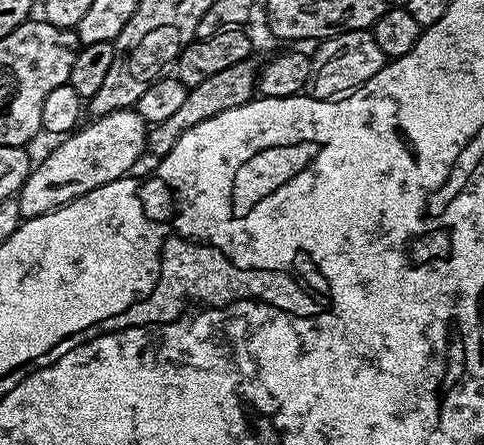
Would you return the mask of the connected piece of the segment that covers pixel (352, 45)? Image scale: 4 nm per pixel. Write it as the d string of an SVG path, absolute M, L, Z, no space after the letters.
M370 29L344 31L326 41L317 42L315 49L318 50L313 50L310 59L310 78L305 92L321 101L345 97L352 90L368 83L368 79L372 79L376 71L383 69L388 60L384 51L380 51L380 46L376 44L376 39Z

